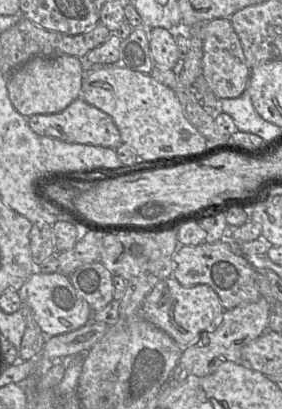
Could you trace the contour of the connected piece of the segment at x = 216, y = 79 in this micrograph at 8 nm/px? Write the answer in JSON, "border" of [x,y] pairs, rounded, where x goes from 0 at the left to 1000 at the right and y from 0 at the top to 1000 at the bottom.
{"border":[[[766,44],[713,64],[716,181],[759,230],[777,240],[840,240],[879,213],[890,164],[879,159],[848,90],[812,44]]]}

